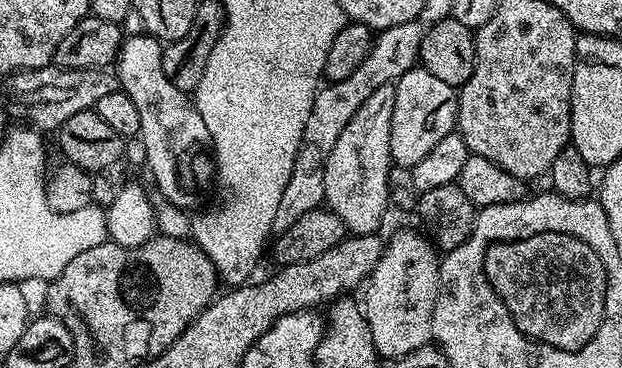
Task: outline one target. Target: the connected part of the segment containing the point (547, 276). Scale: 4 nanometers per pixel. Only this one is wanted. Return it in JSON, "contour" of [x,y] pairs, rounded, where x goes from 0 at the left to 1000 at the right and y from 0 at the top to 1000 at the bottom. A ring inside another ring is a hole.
{"contour":[[[875,628],[849,644],[844,663],[807,663],[805,685],[810,690],[809,734],[822,753],[810,761],[805,796],[818,837],[828,848],[831,880],[844,902],[862,913],[870,935],[899,954],[931,954],[931,940],[957,897],[969,832],[969,734],[953,674],[939,666],[931,649],[918,652],[916,630]]]}

